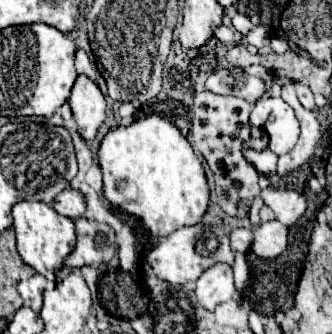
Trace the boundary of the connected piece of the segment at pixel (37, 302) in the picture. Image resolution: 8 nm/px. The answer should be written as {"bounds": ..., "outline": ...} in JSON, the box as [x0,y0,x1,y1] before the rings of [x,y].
{"bounds":[18,273,46,313],"outline":[[[36,273],[30,279],[24,279],[24,281],[18,283],[18,293],[22,295],[24,305],[34,309],[36,313],[40,313],[40,307],[42,307],[42,291],[44,291],[44,287],[46,287],[46,279],[40,273]]]}

